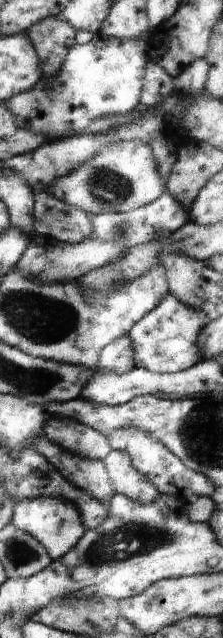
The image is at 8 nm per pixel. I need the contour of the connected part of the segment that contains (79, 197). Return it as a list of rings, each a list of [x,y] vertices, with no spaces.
[[[123,140],[107,146],[105,150],[101,150],[101,154],[97,154],[97,158],[85,162],[71,174],[63,176],[49,191],[57,198],[89,214],[125,213],[161,198],[168,190],[168,187],[165,188],[167,182],[169,180],[161,176],[160,163],[157,162],[156,155],[153,156],[153,148],[149,144],[143,144],[139,140]]]

